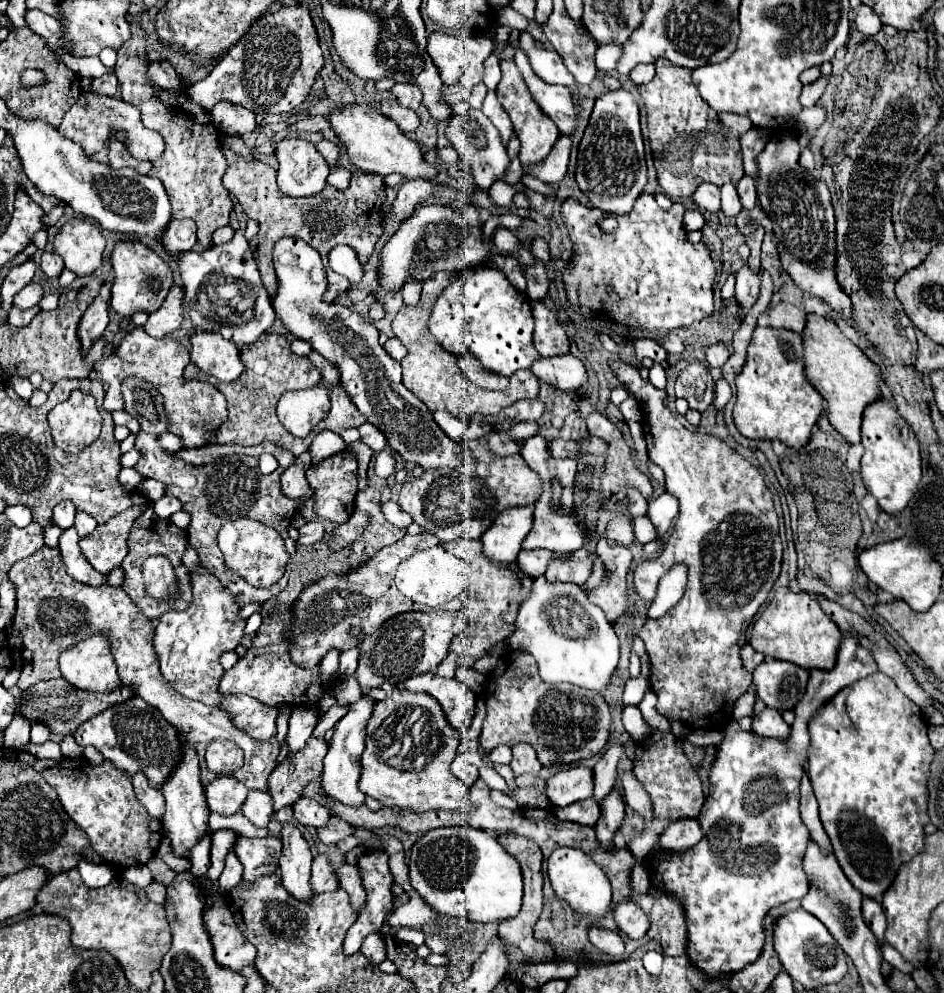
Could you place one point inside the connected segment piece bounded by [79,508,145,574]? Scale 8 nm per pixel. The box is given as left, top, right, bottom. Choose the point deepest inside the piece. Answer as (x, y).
(107, 544)

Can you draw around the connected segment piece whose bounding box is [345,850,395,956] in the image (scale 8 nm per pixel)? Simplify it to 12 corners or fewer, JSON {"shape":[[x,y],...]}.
{"shape":[[389,854],[359,860],[367,900],[345,936],[347,956],[393,910]]}

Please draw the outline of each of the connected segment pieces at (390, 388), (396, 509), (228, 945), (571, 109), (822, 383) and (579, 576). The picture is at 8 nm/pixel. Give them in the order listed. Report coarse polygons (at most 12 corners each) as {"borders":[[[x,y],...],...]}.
{"borders":[[[299,238],[275,244],[273,308],[341,372],[405,462],[457,468],[463,446],[401,384],[357,312],[323,302],[327,274]],[[392,500],[382,503],[384,518],[398,528],[407,528],[411,516]],[[213,896],[203,922],[223,968],[255,966],[255,948],[235,928],[231,902]],[[519,30],[509,40],[515,64],[533,100],[557,124],[561,134],[577,126],[569,88],[535,76],[519,48]],[[807,314],[807,382],[861,442],[879,368],[827,316]],[[589,544],[571,562],[551,562],[549,582],[585,584],[591,576]]]}

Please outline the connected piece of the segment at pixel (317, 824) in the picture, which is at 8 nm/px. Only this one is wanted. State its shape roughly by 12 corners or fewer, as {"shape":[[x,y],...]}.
{"shape":[[313,798],[293,804],[303,826],[321,828],[329,820],[327,808]]}

